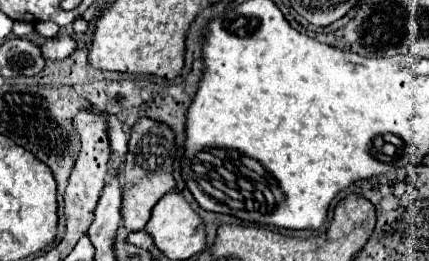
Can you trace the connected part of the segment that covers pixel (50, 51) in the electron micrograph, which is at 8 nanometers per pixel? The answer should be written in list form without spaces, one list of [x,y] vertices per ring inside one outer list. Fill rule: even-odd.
[[[56,35],[52,39],[48,39],[42,47],[42,57],[44,59],[66,59],[66,55],[72,55],[76,51],[76,43],[72,37],[68,35]]]

